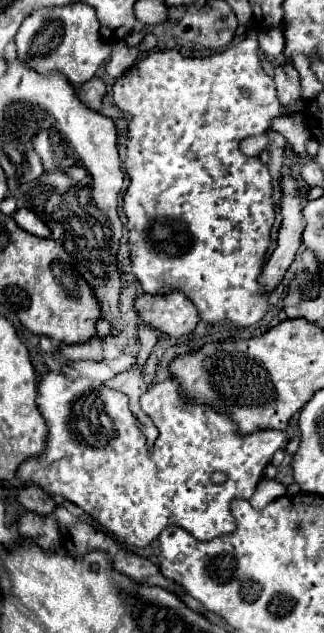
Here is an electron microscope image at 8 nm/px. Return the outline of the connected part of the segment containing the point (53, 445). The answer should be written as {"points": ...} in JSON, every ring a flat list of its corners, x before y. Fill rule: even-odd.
{"points":[[63,372,41,374,37,384,37,408,49,430,47,442,41,456,27,458,19,466,17,476,23,482,37,482,47,494,59,494,65,500,71,500,117,538,133,546,147,546,171,524,185,528,199,540,213,540,233,532,235,518,229,512,229,502,233,498,251,498,265,466,287,442,287,432,255,430,253,434,241,436,231,416,215,412,207,404,185,400,179,392,177,380,165,380,151,386,140,397,140,406,159,428,159,438,153,444,153,450,147,450,145,436,127,406,127,396,113,392,91,378,71,378],[215,470,223,470,229,476,227,482,213,484,211,474]]}

